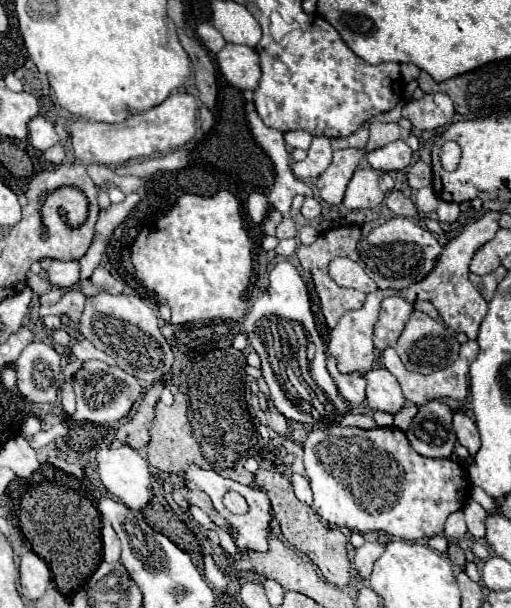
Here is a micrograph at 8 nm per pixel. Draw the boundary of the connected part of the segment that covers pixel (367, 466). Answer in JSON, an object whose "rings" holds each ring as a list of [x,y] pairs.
{"rings":[[[338,423],[314,427],[304,441],[304,467],[312,485],[314,503],[312,509],[330,525],[348,527],[350,531],[384,531],[398,539],[426,541],[428,537],[440,535],[444,523],[452,511],[462,503],[458,501],[460,491],[468,491],[468,475],[452,459],[428,459],[412,451],[404,431],[396,427],[342,427]]]}

